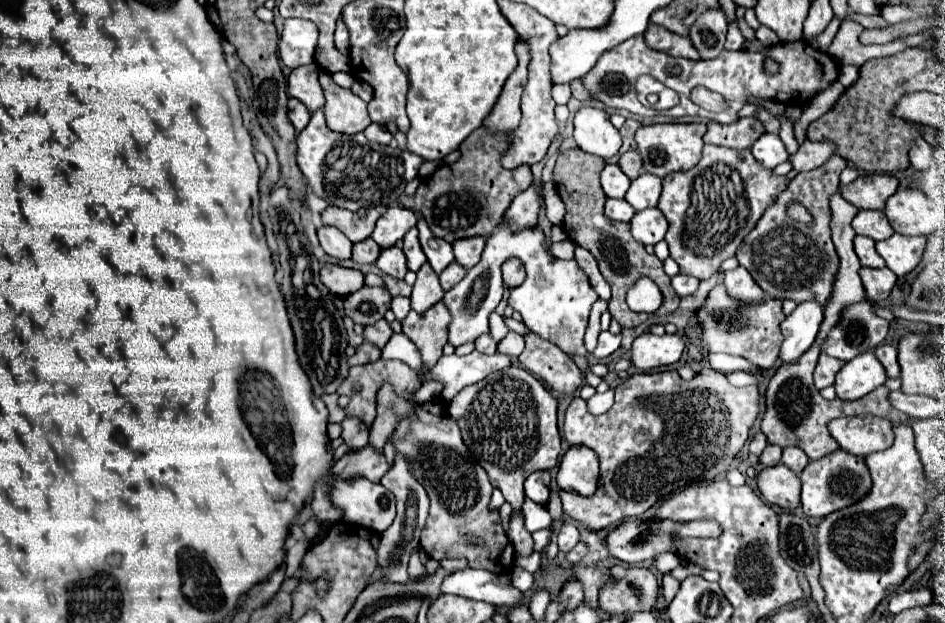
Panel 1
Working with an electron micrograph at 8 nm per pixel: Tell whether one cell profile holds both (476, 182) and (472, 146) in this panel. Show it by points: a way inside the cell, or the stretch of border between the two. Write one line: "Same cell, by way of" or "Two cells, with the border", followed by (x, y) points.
Same cell, by way of (479, 164)

